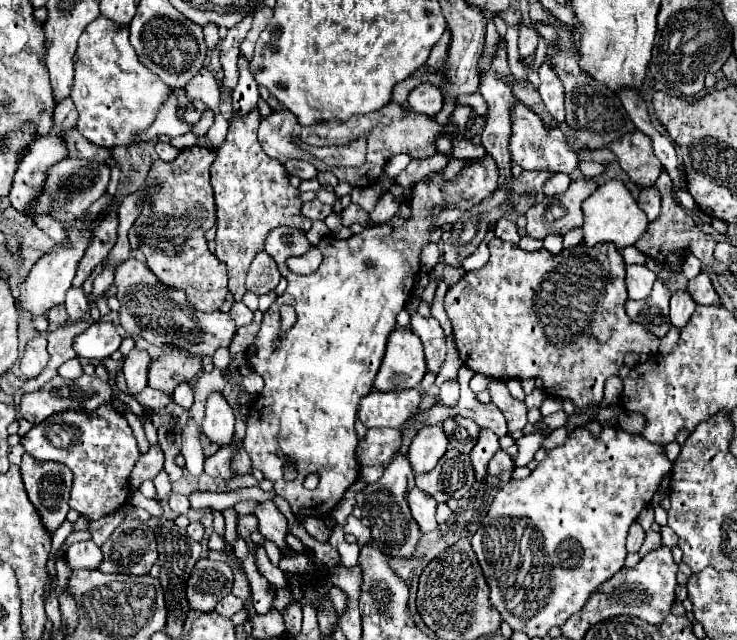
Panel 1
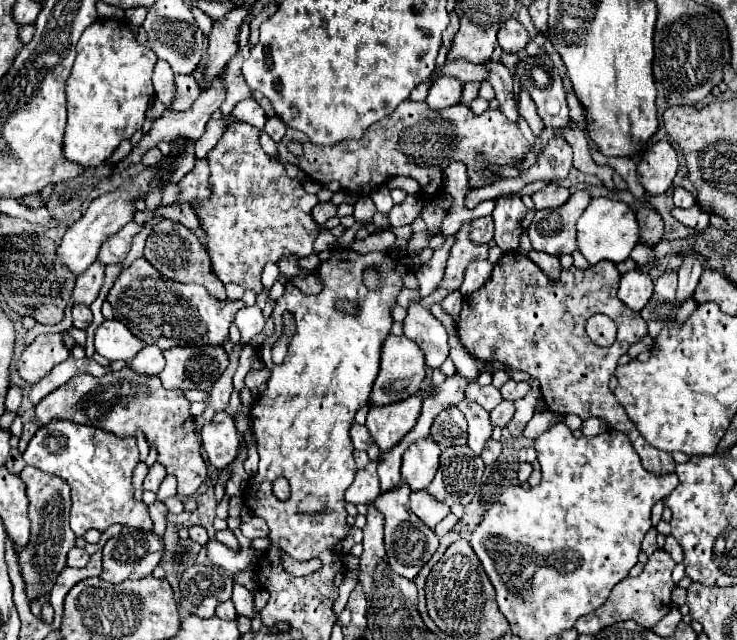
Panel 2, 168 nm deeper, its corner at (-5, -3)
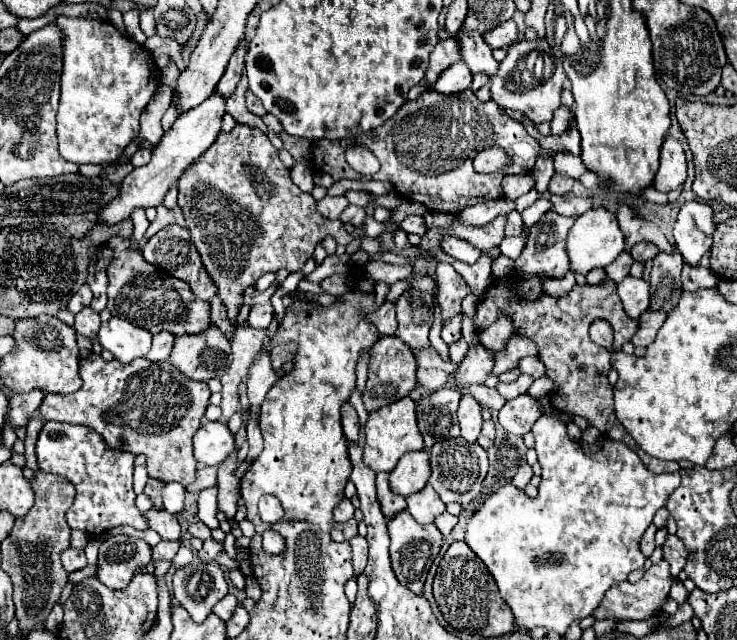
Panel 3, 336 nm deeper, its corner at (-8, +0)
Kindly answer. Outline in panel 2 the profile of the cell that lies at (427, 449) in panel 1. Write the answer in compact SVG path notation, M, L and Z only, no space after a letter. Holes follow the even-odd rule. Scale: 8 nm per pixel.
M431 437L415 441L403 453L401 477L409 483L411 491L425 489L433 481L439 467L439 453L441 453L441 447L435 445Z

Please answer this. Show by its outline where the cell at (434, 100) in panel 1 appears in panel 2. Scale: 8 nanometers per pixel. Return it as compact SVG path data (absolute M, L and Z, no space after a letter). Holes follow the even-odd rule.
M437 77L429 87L425 103L429 105L429 109L439 111L443 107L459 103L459 97L461 97L461 81L457 81L455 77Z

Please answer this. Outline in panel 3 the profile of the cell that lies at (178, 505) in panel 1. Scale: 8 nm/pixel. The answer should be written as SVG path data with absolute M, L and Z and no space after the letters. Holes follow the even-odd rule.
M168 482L164 488L162 488L162 502L164 502L164 508L170 512L170 514L176 514L182 510L184 506L184 486L178 484L178 482Z

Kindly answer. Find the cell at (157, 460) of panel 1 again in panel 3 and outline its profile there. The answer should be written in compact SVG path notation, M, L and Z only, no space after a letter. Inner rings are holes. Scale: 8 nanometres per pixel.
M148 480L146 488L144 488L144 494L148 494L148 498L152 500L156 510L162 510L162 498L160 498L162 488L164 488L164 482L158 482L158 480Z

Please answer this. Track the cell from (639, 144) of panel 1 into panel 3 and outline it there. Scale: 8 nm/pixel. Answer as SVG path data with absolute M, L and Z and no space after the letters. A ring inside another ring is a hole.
M668 136L662 144L662 156L660 156L660 170L654 178L654 188L658 192L670 192L684 184L686 180L686 158L682 144Z

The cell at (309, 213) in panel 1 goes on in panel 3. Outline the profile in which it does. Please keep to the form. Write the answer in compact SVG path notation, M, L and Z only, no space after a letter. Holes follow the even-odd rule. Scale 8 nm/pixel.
M326 196L320 202L316 202L316 210L330 220L336 220L346 206L348 206L346 196Z

